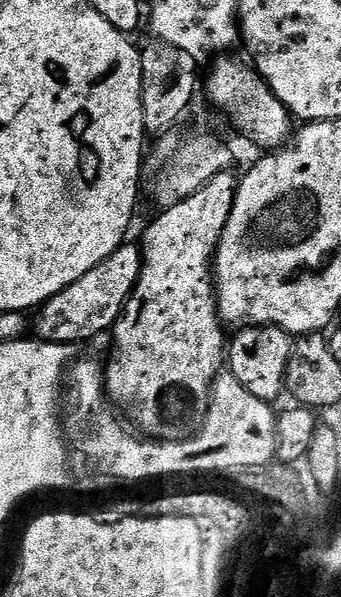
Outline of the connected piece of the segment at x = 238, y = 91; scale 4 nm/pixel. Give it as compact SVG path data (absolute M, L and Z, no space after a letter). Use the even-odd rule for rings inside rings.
M221 55L216 58L218 60L213 65L213 70L209 73L209 78L204 78L203 89L205 85L205 93L209 96L209 101L217 109L222 109L229 116L229 121L250 141L253 145L258 145L259 148L265 149L261 151L276 151L290 140L291 130L294 128L295 121L288 109L282 101L269 90L269 86L265 84L260 73L249 69L241 61L236 61L235 58L229 57L233 55Z

